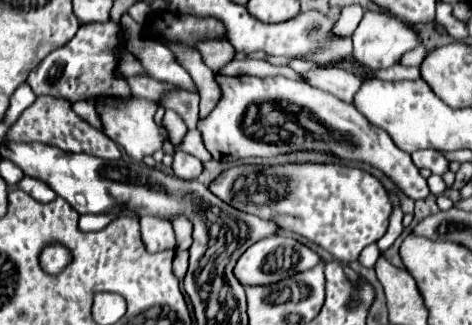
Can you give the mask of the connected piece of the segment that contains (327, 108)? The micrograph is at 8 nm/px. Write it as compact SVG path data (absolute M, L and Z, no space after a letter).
M216 77L222 99L216 109L202 121L198 129L204 145L212 155L274 157L288 151L330 151L348 161L364 161L384 171L408 197L426 199L430 193L426 179L418 173L408 153L400 151L390 135L374 127L362 113L338 97L318 91L316 87L290 81L286 77Z

